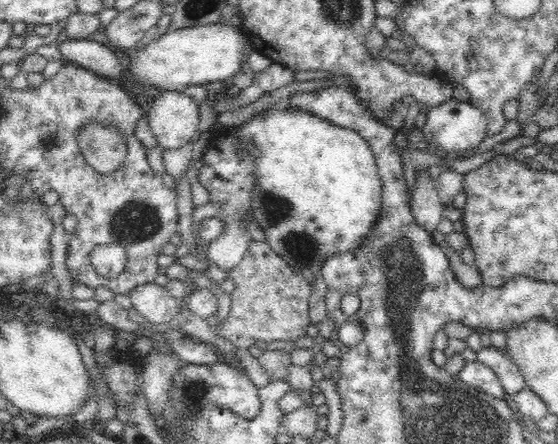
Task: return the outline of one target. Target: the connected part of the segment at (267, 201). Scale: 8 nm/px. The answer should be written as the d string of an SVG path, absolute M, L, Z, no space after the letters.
M281 104L272 106L262 112L251 116L247 121L243 122L236 128L235 136L243 142L251 142L255 146L255 169L253 170L253 187L251 188L251 216L254 222L260 226L264 235L266 235L266 242L278 254L279 258L284 260L284 263L293 269L295 274L302 274L311 287L311 298L309 305L310 324L317 325L319 322L327 319L327 309L325 304L326 284L322 275L322 264L324 260L328 260L330 256L336 256L340 252L352 252L356 250L360 244L364 243L366 236L372 225L376 224L379 215L381 203L381 180L377 171L375 163L375 156L368 146L363 136L360 136L356 131L349 128L342 128L340 125L332 124L332 121L324 120L312 113L304 111L304 109L284 108Z

